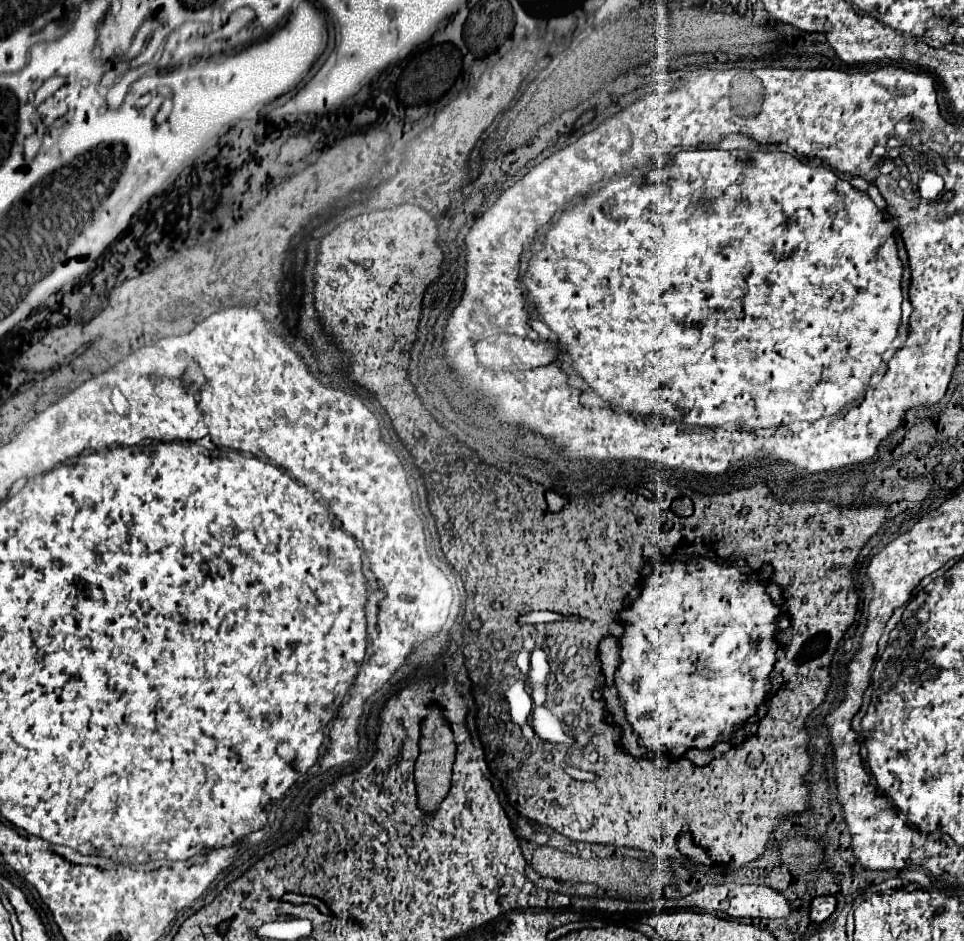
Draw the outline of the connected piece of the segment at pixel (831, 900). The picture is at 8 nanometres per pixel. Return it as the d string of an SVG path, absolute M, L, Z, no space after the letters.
M824 895L824 897L816 897L812 901L812 907L810 907L810 919L814 923L822 923L826 921L836 909L836 897L834 895Z

